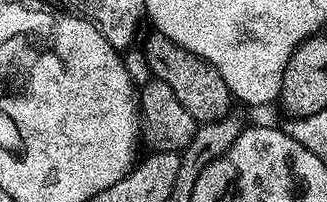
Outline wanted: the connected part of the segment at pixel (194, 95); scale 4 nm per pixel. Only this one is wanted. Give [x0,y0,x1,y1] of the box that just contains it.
[144,30,234,122]

